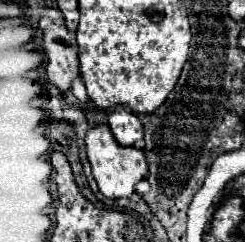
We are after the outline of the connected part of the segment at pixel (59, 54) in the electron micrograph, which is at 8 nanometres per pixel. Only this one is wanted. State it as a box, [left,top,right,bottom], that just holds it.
[43,23,79,91]

